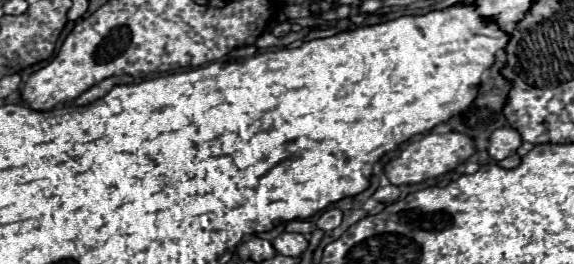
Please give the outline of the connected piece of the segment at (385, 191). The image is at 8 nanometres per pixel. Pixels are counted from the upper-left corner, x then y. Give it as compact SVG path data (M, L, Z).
M387 184L387 186L379 186L379 188L375 190L373 198L379 200L379 202L385 202L385 204L391 204L391 202L395 202L395 200L399 198L399 194L401 194L401 192L399 192L397 186Z

